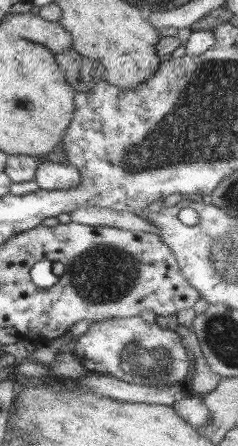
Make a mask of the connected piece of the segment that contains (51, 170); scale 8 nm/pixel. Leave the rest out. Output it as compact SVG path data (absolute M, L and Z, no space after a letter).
M46 160L36 169L34 181L45 191L72 190L82 181L82 176L70 162Z

